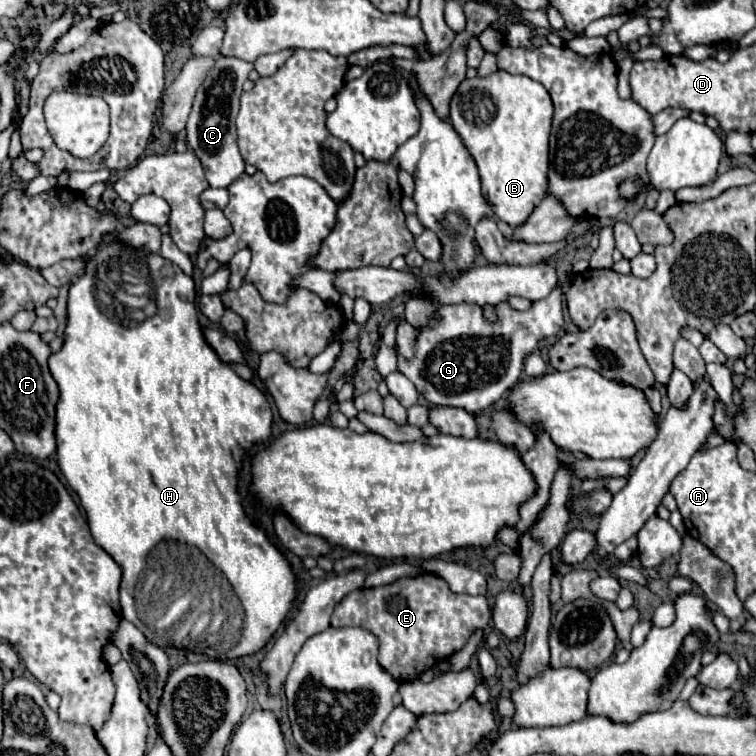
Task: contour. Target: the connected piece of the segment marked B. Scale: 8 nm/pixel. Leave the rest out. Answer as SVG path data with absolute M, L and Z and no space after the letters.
M495 71L489 77L465 79L453 95L449 121L477 163L489 207L511 227L523 225L547 197L551 117L553 103L547 89L523 75Z

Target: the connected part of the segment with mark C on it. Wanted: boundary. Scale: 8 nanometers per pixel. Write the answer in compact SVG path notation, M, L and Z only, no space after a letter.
M217 57L215 67L211 67L205 75L205 81L197 89L193 109L187 121L187 145L203 163L207 181L211 187L229 187L245 171L245 161L237 147L235 133L235 117L239 113L239 97L243 93L243 83L247 81L251 63L235 59L235 57Z

